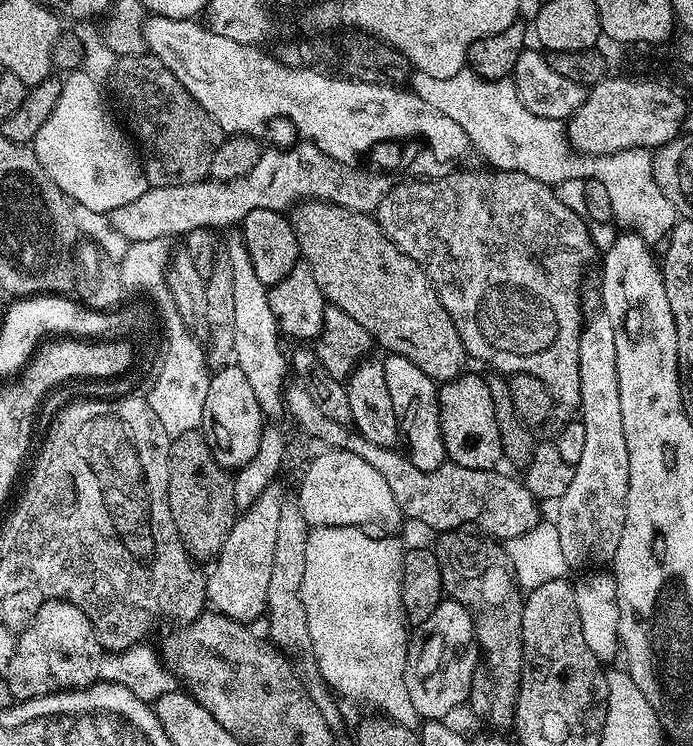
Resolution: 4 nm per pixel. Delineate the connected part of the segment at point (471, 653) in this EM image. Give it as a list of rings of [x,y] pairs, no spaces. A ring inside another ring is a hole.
[[[441,600],[438,610],[415,629],[408,645],[406,694],[414,702],[417,717],[444,720],[456,707],[467,705],[468,695],[482,664],[482,649],[471,612],[457,600]]]

